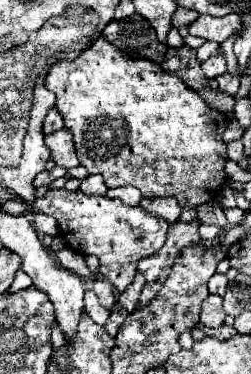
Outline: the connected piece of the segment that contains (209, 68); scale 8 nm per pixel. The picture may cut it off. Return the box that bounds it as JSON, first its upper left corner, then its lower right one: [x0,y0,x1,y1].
[202,53,226,79]

